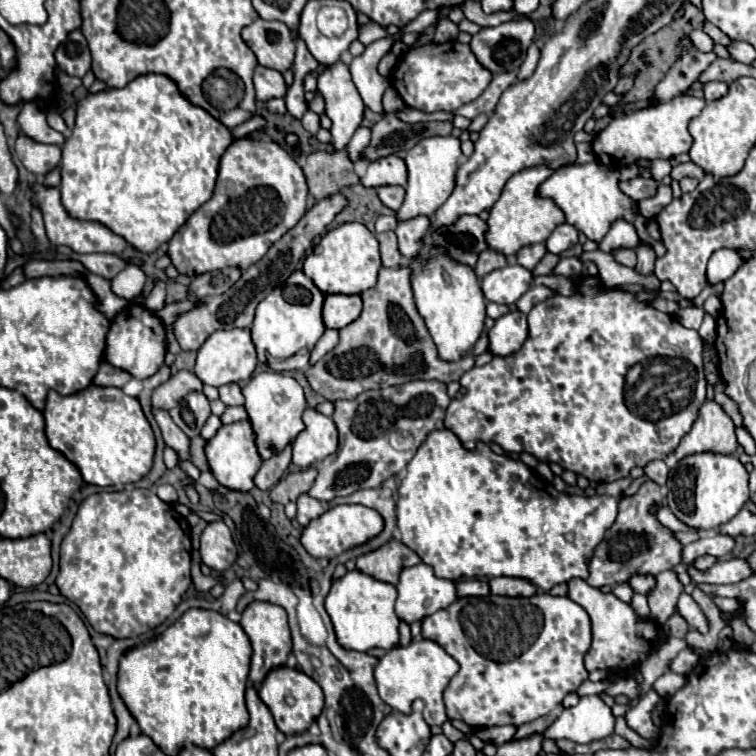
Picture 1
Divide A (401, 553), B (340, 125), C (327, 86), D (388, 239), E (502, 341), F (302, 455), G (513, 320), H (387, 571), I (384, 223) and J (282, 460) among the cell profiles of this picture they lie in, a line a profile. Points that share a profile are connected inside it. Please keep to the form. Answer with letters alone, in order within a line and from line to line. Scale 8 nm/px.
A H
B C
D
E G
F
I
J

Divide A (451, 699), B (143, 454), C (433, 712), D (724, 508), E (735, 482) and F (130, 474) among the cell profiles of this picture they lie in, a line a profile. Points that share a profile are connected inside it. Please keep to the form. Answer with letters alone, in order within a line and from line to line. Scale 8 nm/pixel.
A
B F
C
D E

